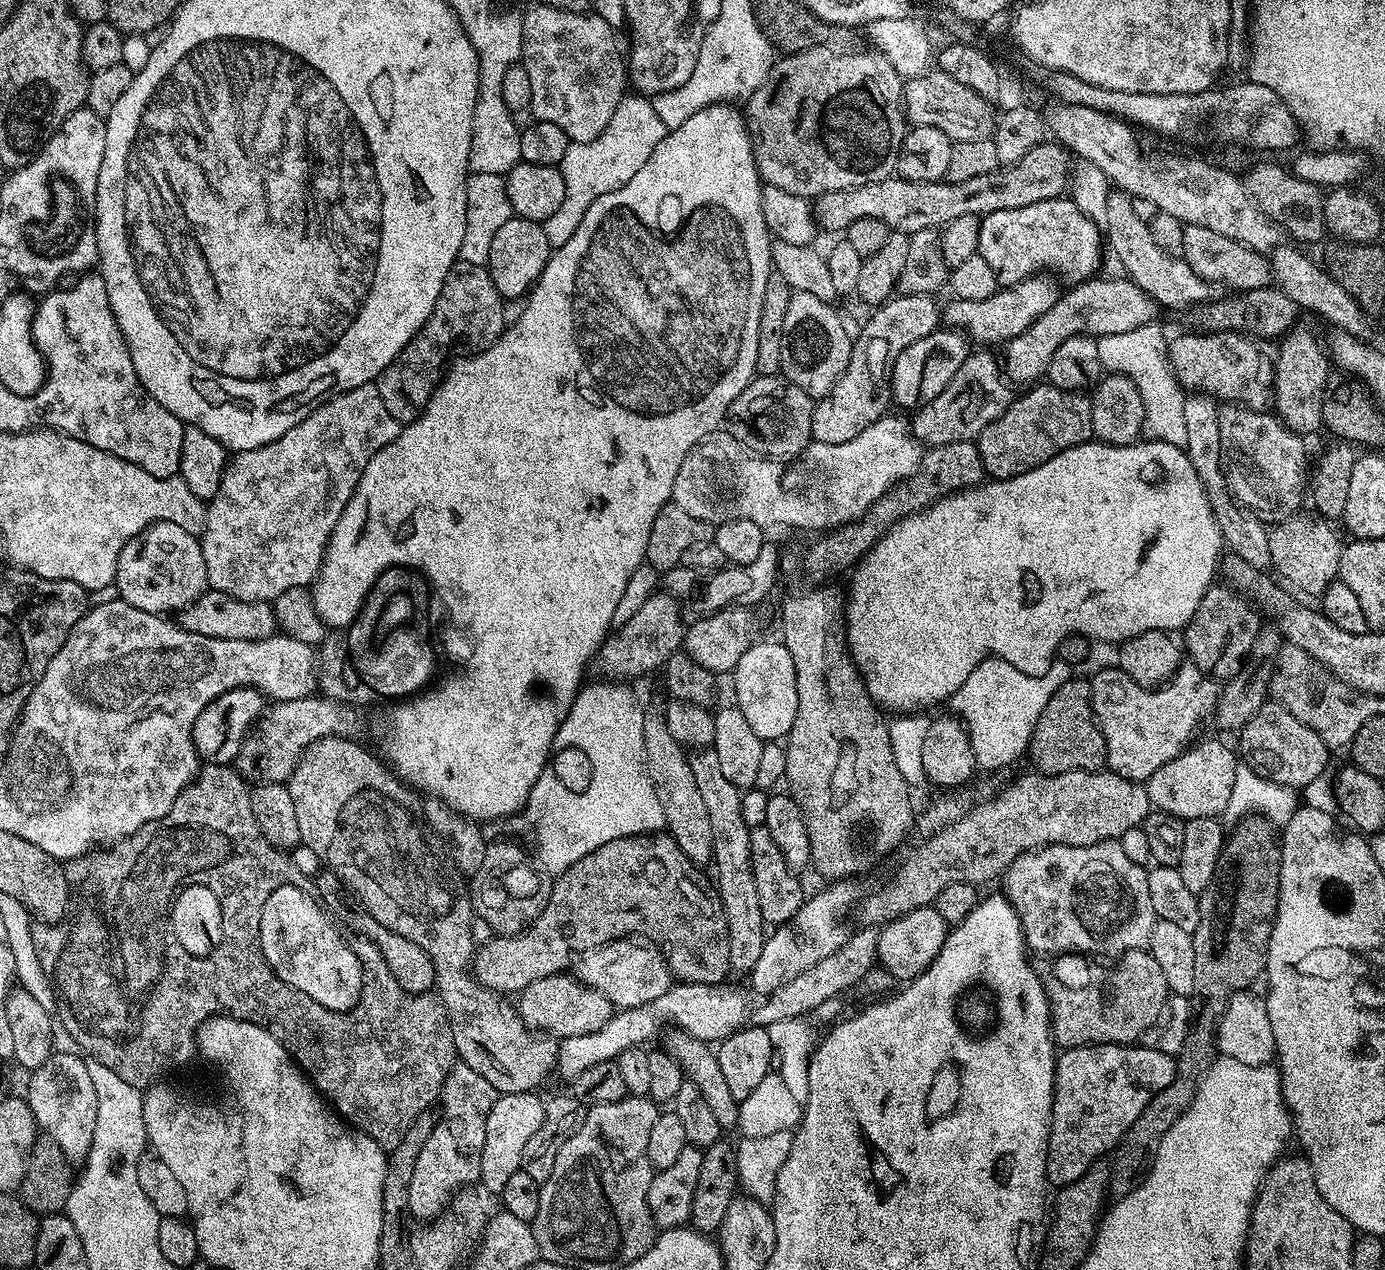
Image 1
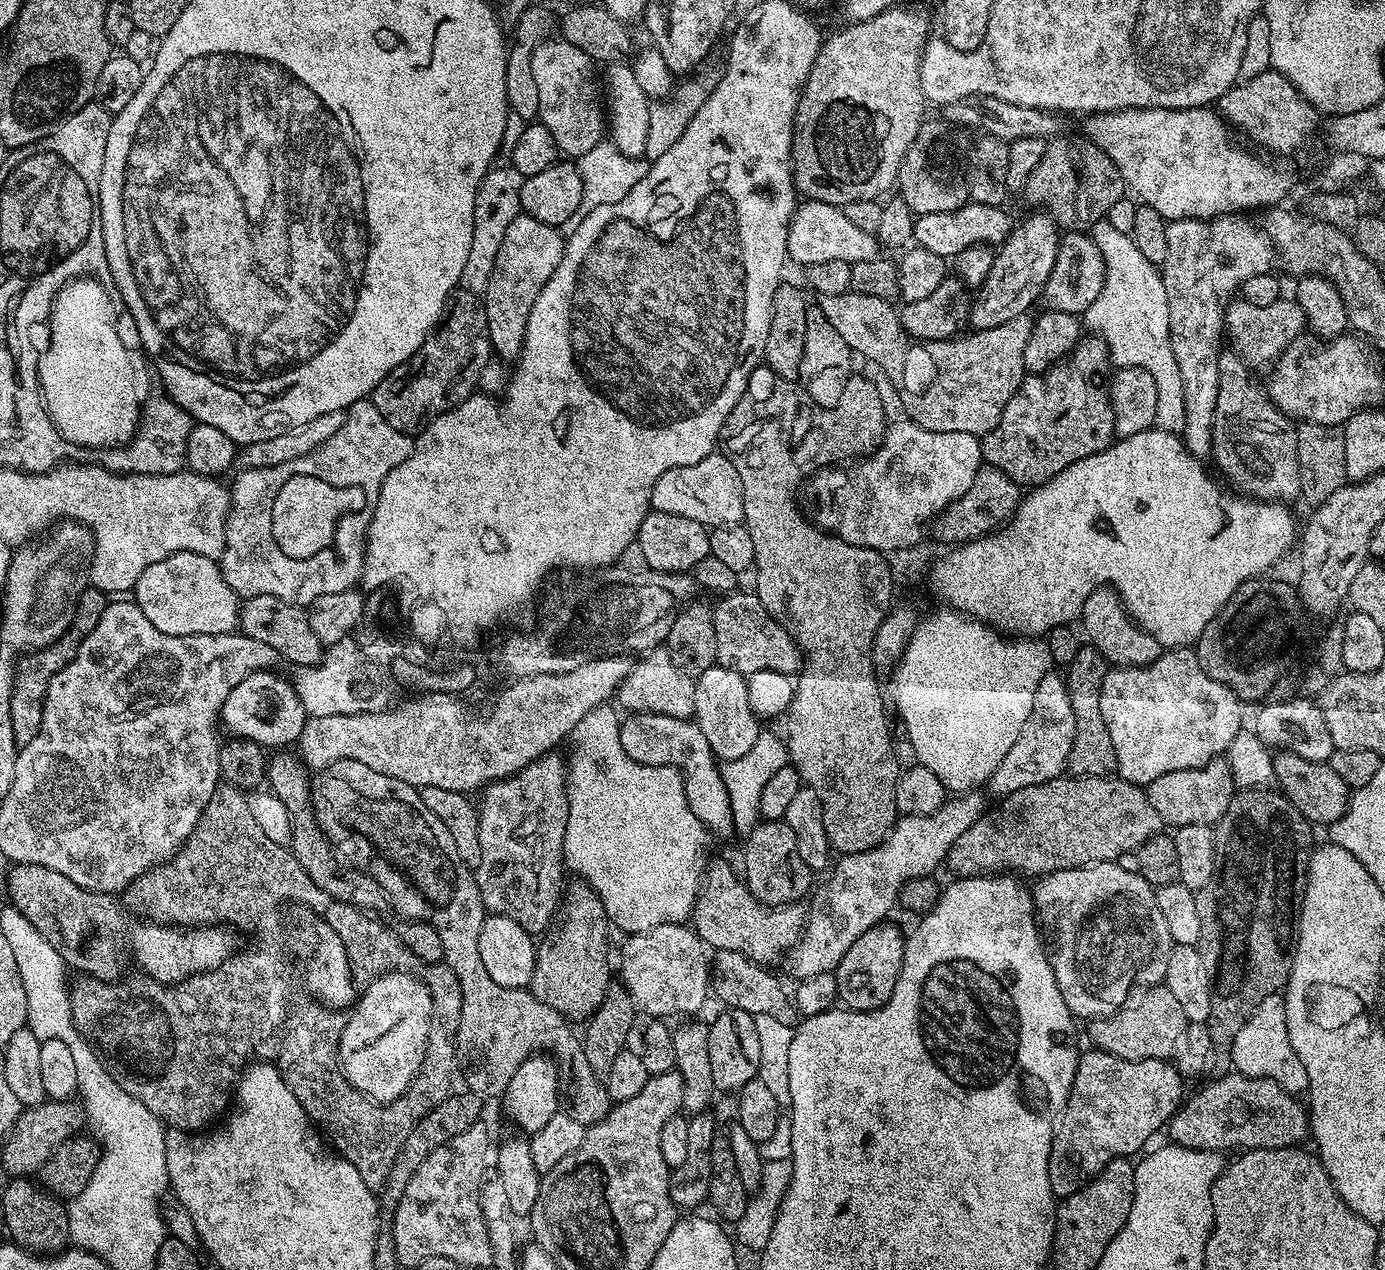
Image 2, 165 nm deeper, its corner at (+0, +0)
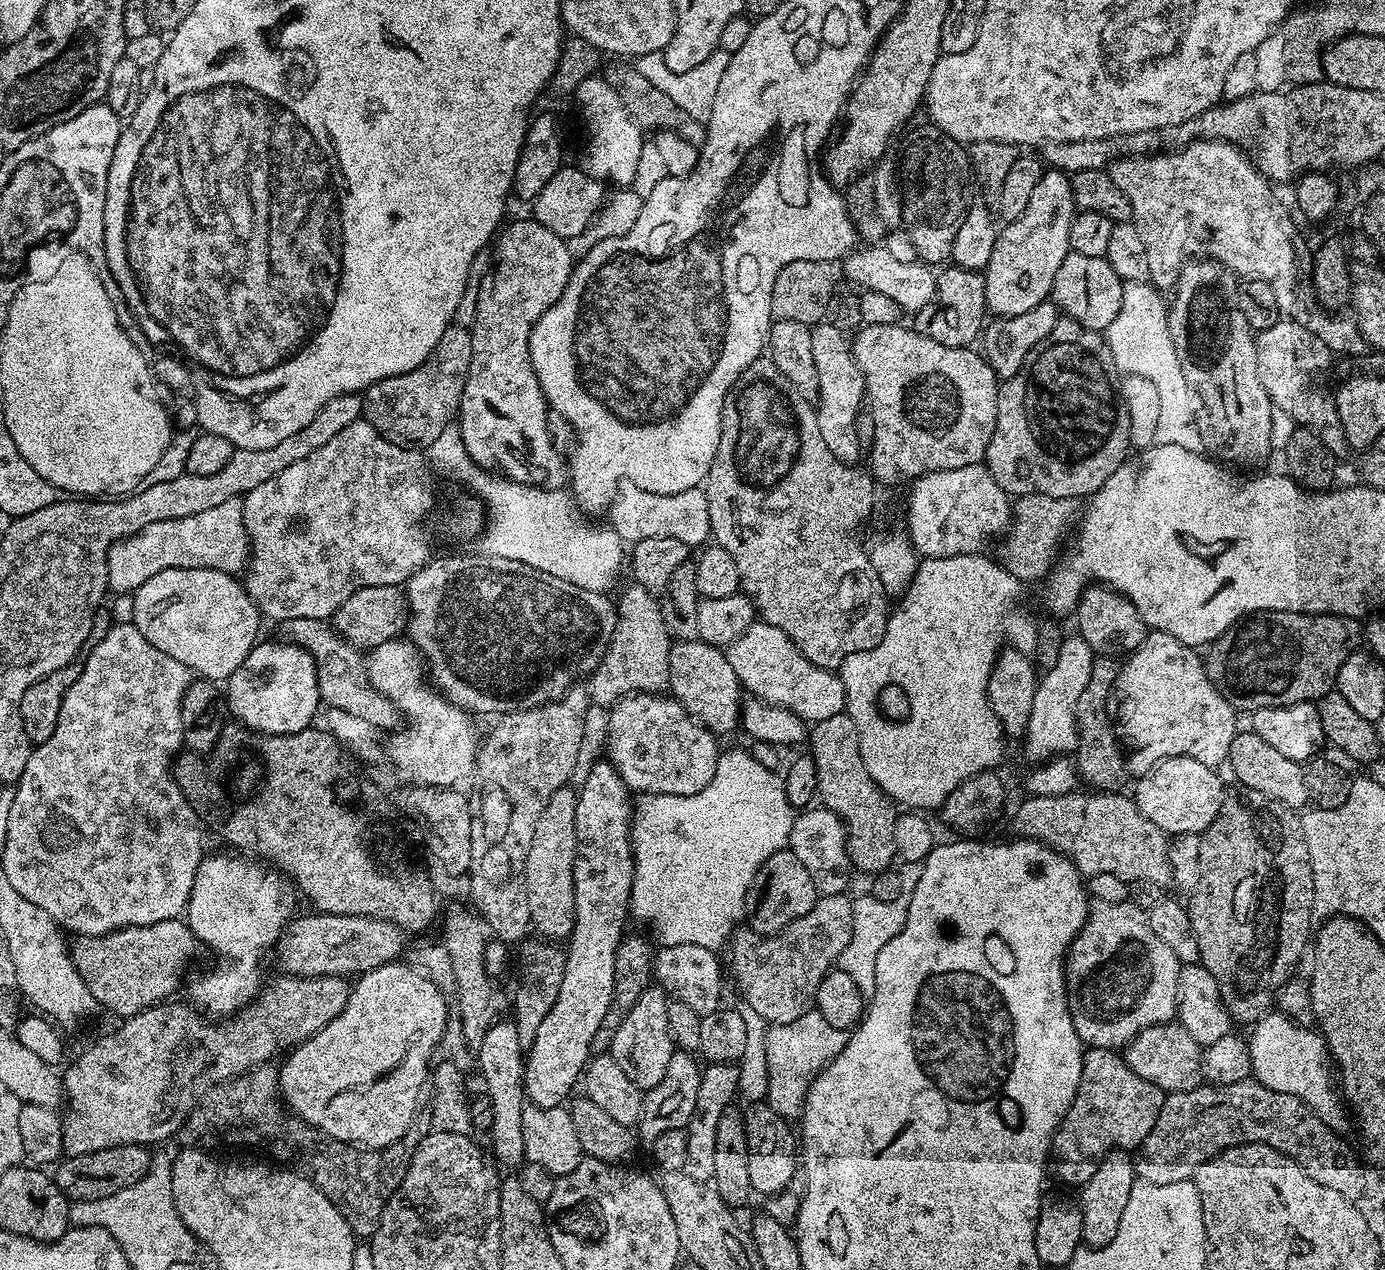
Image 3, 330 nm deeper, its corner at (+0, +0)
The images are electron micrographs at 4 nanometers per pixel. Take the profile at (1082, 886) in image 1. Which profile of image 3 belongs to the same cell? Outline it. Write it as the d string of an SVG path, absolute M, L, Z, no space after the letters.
M1100 900L1091 905L1088 910L1088 917L1084 920L1084 925L1080 928L1078 935L1072 937L1072 942L1068 946L1068 951L1064 958L1064 989L1068 992L1068 1009L1074 1022L1074 1030L1078 1034L1081 1044L1088 1048L1110 1048L1113 1050L1123 1049L1132 1041L1132 1037L1150 1024L1162 1024L1171 1021L1176 1014L1176 990L1178 988L1178 974L1181 970L1181 963L1176 955L1154 934L1154 930L1148 921L1148 913L1139 905L1124 900Z

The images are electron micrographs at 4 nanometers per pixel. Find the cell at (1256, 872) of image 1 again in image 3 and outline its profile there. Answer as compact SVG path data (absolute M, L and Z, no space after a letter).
M1237 787L1237 792L1229 791L1224 797L1222 806L1218 810L1218 818L1210 822L1208 829L1200 836L1200 861L1202 870L1198 874L1198 886L1190 893L1186 900L1190 926L1196 935L1198 950L1200 951L1199 963L1203 964L1210 974L1214 974L1214 982L1218 982L1220 991L1220 1002L1233 1021L1236 1020L1245 1026L1251 1026L1269 1011L1274 997L1288 983L1293 975L1292 967L1296 964L1296 959L1304 952L1304 943L1308 940L1308 927L1312 924L1312 904L1316 900L1316 887L1314 886L1314 874L1312 873L1312 863L1310 862L1310 850L1306 846L1304 837L1304 825L1301 817L1293 809L1288 808L1282 802L1262 794L1262 790L1253 788Z

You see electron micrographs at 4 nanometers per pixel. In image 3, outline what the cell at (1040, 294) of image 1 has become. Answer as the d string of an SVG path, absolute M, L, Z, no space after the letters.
M1069 250L1066 258L1062 258L1062 266L1058 266L1052 296L1063 311L1064 308L1068 311L1065 313L1071 319L1079 320L1081 324L1093 330L1106 330L1110 322L1114 322L1114 314L1118 314L1124 285L1125 281L1115 272L1106 255L1093 254L1091 251Z

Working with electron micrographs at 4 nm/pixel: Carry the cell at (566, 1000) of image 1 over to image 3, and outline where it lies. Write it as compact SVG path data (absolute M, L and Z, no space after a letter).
M565 786L550 794L546 810L538 820L534 842L526 858L524 881L528 891L531 927L537 928L541 937L552 942L564 942L569 939L576 921L576 887L574 870L576 866L576 797L577 789Z

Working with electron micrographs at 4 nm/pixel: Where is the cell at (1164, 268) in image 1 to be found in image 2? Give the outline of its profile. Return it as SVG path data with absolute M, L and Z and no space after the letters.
M1237 298L1223 313L1227 335L1232 335L1231 347L1253 370L1267 369L1279 360L1282 350L1289 342L1305 331L1306 321L1300 305L1292 298L1281 298L1270 302L1270 306L1258 306L1254 302Z

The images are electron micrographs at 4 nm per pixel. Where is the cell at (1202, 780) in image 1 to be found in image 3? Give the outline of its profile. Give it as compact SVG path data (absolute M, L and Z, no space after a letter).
M1165 756L1145 776L1135 781L1134 799L1138 810L1169 837L1195 832L1203 834L1218 818L1218 810L1226 795L1226 787L1211 764L1203 764L1194 756Z

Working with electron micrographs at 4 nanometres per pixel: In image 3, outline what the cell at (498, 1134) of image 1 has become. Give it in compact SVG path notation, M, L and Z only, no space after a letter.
M607 759L600 760L588 772L584 785L579 785L576 797L576 866L574 886L576 887L576 921L574 930L566 944L562 986L554 1006L542 1026L527 1045L524 1062L524 1095L529 1105L538 1108L558 1108L565 1103L564 1099L572 1092L576 1083L581 1083L582 1073L593 1055L592 1043L602 1018L612 1005L614 998L614 960L618 946L626 935L624 923L630 920L632 902L632 818L634 815L633 797L628 797L628 788L624 785L625 777L615 764Z

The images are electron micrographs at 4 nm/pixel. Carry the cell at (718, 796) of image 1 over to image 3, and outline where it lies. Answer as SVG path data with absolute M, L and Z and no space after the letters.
M645 691L627 694L615 701L611 708L612 713L608 716L609 754L607 755L617 769L625 773L704 772L703 774L708 774L715 768L718 757L717 737L671 695Z

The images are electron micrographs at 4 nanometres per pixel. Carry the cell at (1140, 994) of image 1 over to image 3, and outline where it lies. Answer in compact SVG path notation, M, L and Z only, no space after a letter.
M1178 1022L1150 1024L1132 1037L1122 1052L1125 1062L1142 1078L1158 1086L1165 1094L1189 1092L1202 1080L1202 1048L1190 1038L1188 1031Z

